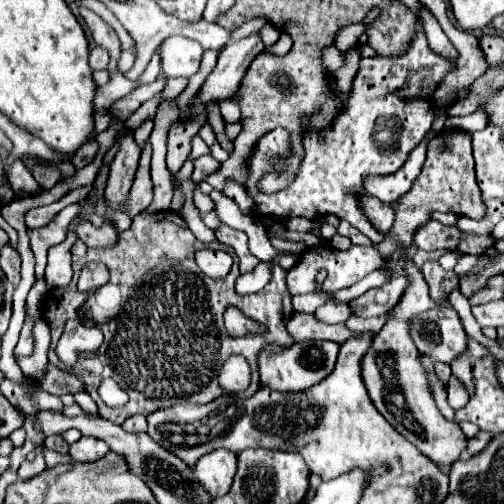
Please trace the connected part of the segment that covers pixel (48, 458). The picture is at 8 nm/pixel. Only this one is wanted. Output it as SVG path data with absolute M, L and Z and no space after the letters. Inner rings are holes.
M46 447L43 450L43 455L47 468L53 468L59 463L68 464L68 462L72 461L70 455L62 456L61 454L58 454L57 452L54 452L53 450L50 450Z

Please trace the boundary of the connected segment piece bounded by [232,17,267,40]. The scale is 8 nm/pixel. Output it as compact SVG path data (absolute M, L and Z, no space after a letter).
M257 17L252 20L247 20L242 26L233 31L232 38L234 40L244 38L254 31L259 31L266 23L267 20L263 17Z

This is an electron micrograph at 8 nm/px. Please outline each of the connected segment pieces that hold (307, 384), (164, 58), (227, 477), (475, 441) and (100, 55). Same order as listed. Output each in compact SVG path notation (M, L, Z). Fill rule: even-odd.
M302 340L294 342L290 348L280 344L266 344L258 352L258 368L260 368L260 380L262 386L276 388L282 392L302 392L304 388L312 388L312 384L318 384L332 372L338 356L338 344L326 342L326 340Z
M168 36L160 46L162 72L168 78L176 78L176 76L190 78L200 68L202 52L204 50L194 40L182 36Z
M228 450L204 454L204 458L200 458L194 468L196 480L204 486L204 490L212 498L224 496L230 490L234 474L236 474L236 454Z
M478 432L472 440L468 440L468 456L480 454L492 438L494 438L494 434L490 434L490 432Z
M94 48L94 50L90 52L90 68L92 68L92 70L106 70L108 60L110 60L110 56L108 56L108 52L104 52L102 48Z

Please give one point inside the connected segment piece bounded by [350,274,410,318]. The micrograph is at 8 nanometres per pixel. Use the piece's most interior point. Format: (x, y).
(377, 301)

